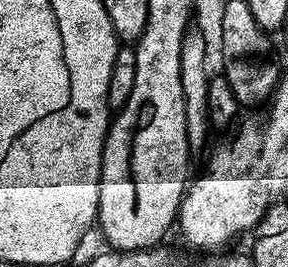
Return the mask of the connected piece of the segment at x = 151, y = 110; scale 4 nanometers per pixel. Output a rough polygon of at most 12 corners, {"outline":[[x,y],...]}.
{"outline":[[138,58],[108,124],[97,225],[158,246],[189,174],[180,59]]}

